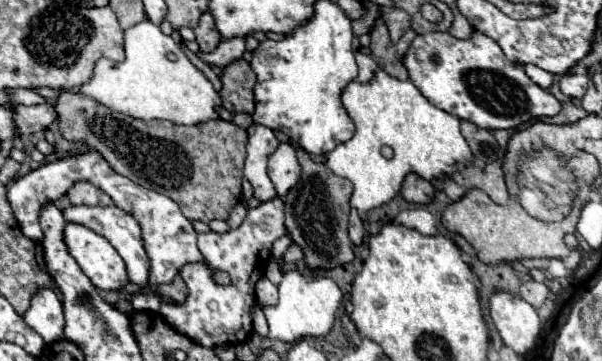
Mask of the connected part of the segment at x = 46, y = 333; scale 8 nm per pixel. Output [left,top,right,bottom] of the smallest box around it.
[23,288,63,344]

